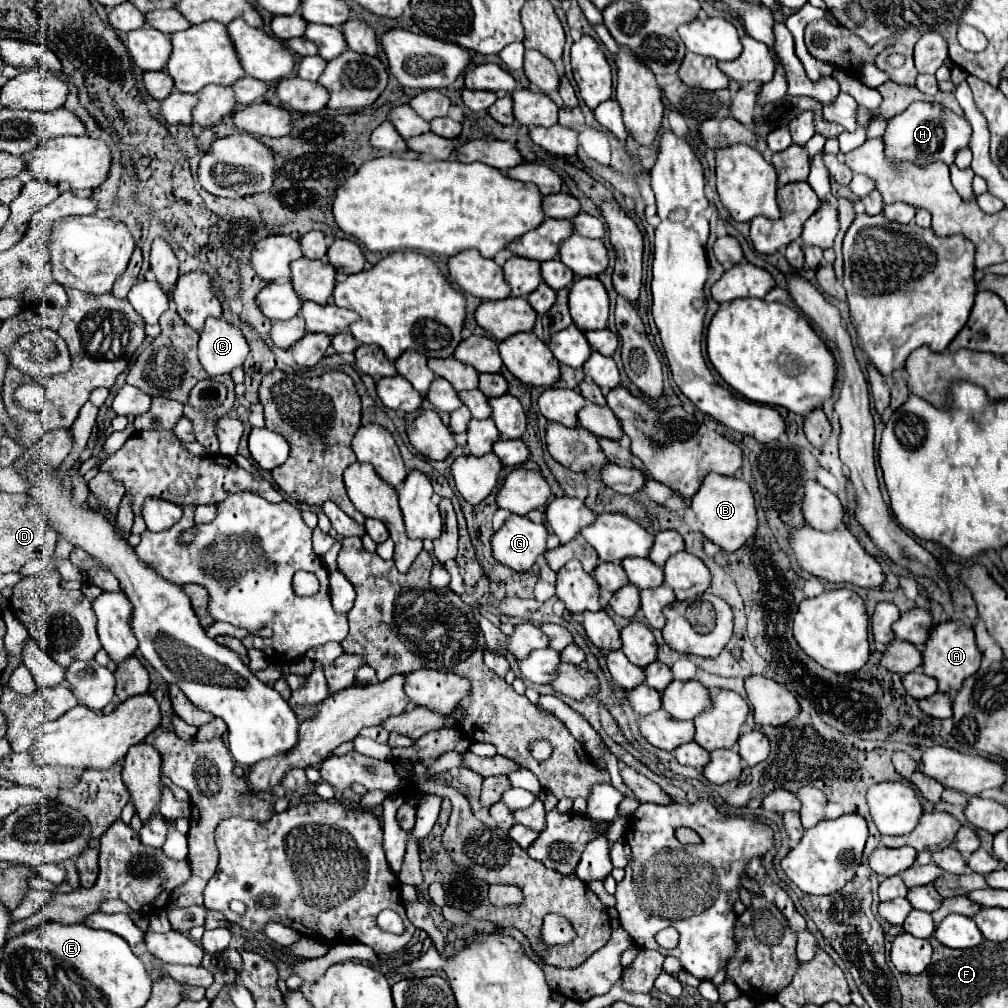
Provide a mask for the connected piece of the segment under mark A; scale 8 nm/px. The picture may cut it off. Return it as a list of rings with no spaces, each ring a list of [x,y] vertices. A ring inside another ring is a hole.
[[[949,620],[935,626],[923,650],[923,672],[939,682],[939,692],[947,694],[959,692],[963,680],[973,672],[977,672],[979,664],[981,664],[981,652],[971,626],[963,624],[961,620]]]

